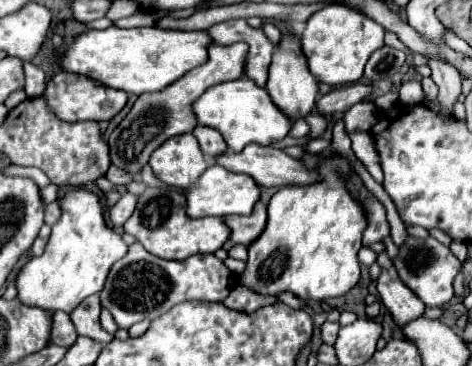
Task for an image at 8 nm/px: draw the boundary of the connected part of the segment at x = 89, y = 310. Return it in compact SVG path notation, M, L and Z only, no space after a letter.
M89 295L81 305L77 305L71 311L71 321L77 329L79 335L91 337L99 343L109 343L113 337L101 329L99 325L99 313L101 313L101 305L99 305L99 297L97 295Z

